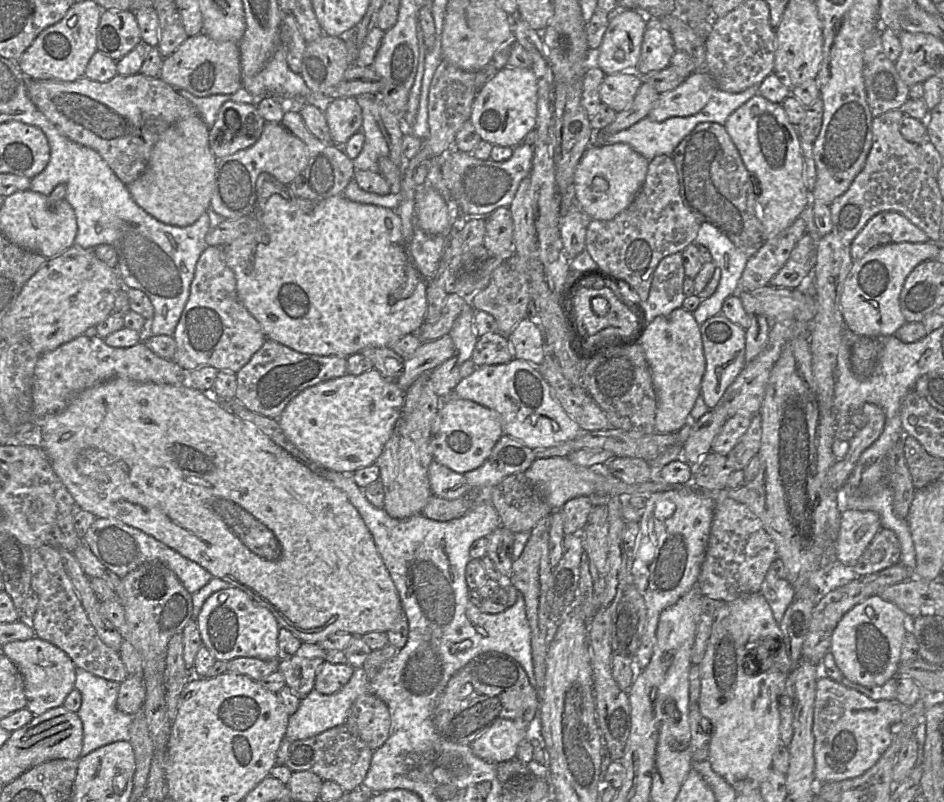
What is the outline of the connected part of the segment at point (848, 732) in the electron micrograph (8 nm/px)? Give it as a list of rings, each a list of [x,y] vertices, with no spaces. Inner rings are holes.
[[[822,659],[817,665],[812,724],[817,783],[856,778],[874,766],[891,743],[893,726],[901,721],[903,707],[897,700],[872,700],[826,677]]]

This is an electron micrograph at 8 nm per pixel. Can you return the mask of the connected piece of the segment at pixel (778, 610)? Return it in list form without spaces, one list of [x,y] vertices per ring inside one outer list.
[[[770,567],[761,585],[760,593],[766,599],[779,625],[794,599],[795,589],[786,579],[778,578],[774,569]]]

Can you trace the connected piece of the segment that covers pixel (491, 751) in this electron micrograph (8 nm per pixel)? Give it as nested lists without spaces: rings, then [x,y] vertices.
[[[500,719],[469,746],[475,756],[500,763],[516,758],[517,747],[525,739],[526,732],[524,725],[511,719]]]

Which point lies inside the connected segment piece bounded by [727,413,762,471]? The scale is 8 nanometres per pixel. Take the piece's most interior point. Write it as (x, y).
(748, 446)

